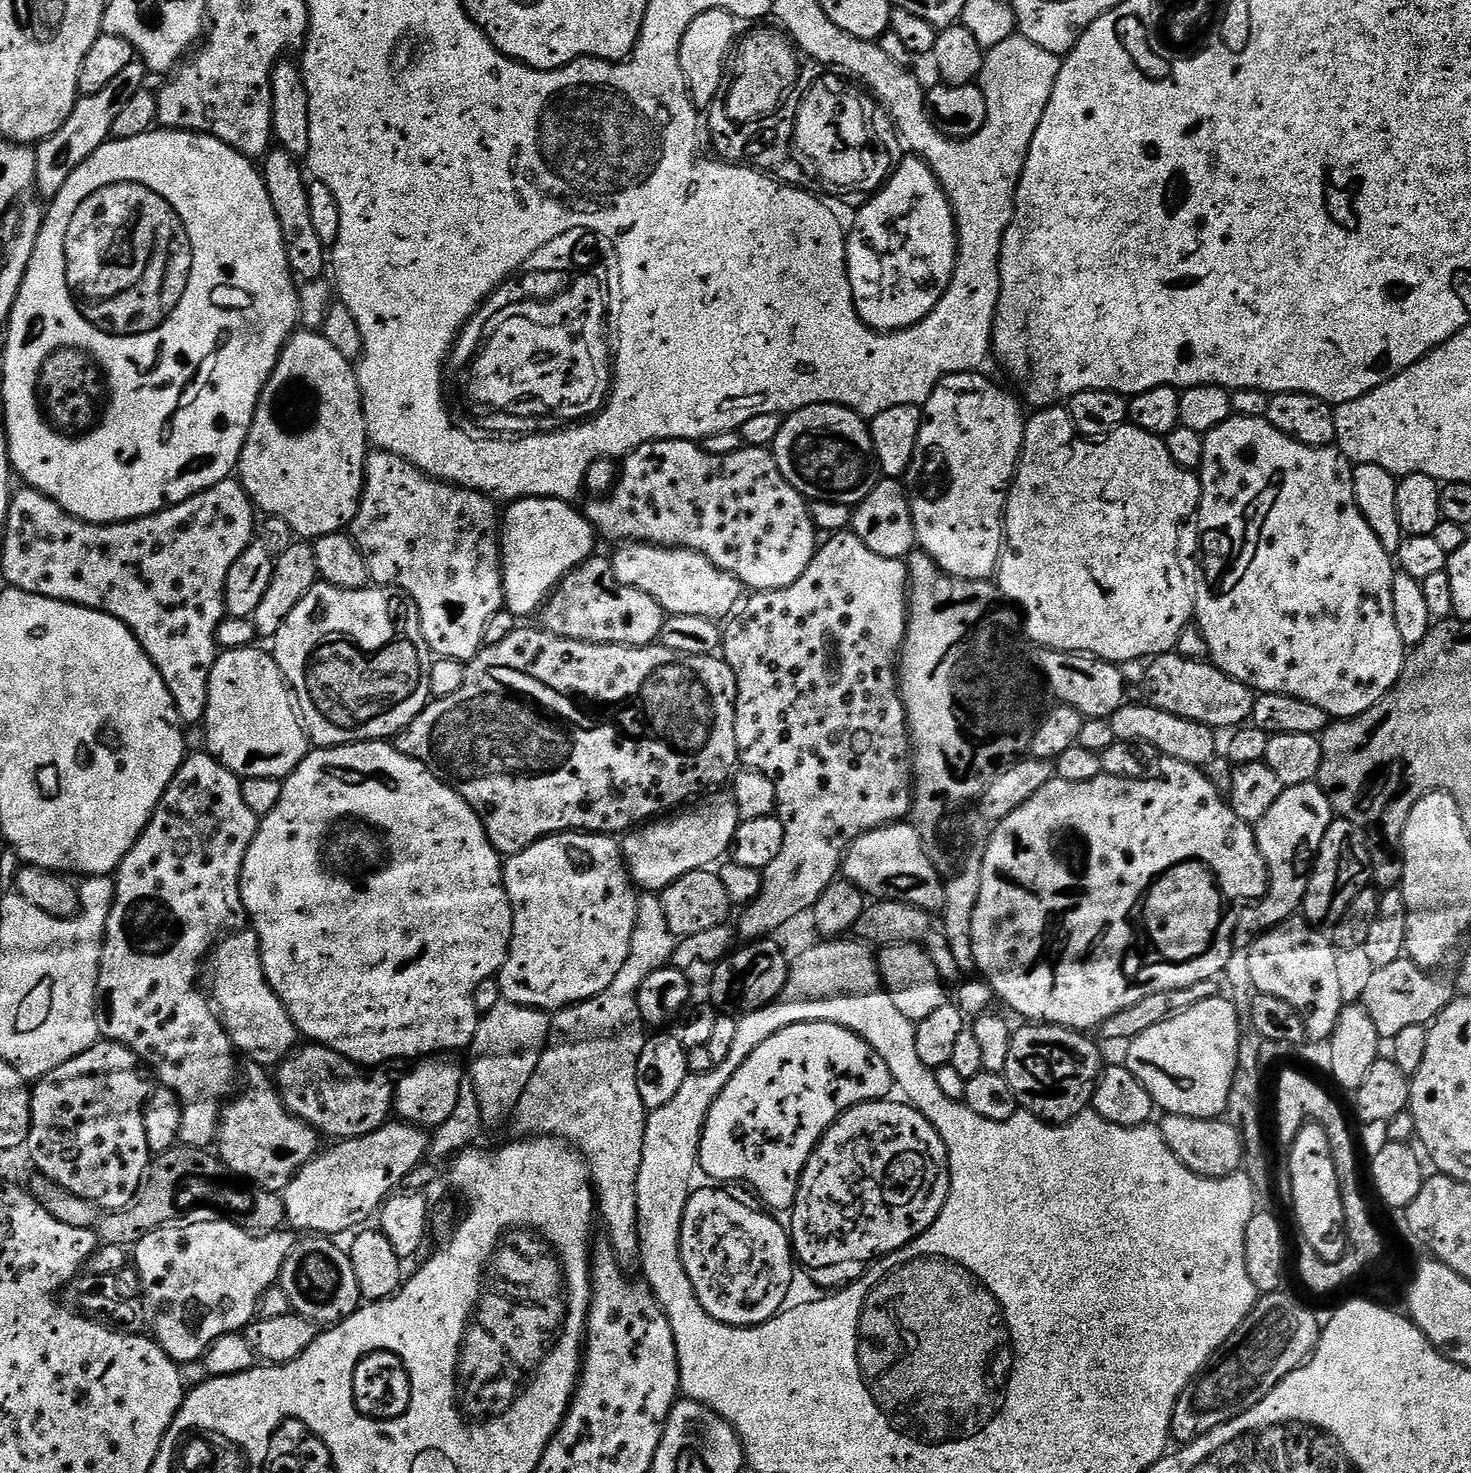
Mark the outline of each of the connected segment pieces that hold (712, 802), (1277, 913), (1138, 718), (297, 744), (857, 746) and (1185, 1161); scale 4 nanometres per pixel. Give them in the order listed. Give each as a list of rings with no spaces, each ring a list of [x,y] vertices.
[[[724,790],[717,791],[715,794],[709,795],[704,799],[699,801],[701,804],[697,808],[689,807],[687,810],[684,810],[689,810],[689,812],[681,811],[679,814],[676,814],[681,814],[681,816],[676,816],[673,820],[664,820],[668,818],[653,819],[643,826],[631,829],[623,837],[622,851],[624,853],[624,863],[628,865],[628,871],[633,881],[641,889],[644,887],[644,890],[647,890],[649,893],[659,893],[661,890],[669,888],[678,878],[682,878],[691,872],[711,869],[717,862],[725,859],[726,853],[732,847],[732,839],[741,822],[736,800]]]
[[[1319,783],[1299,784],[1293,788],[1285,787],[1282,798],[1274,802],[1274,807],[1266,813],[1254,826],[1258,850],[1268,867],[1268,892],[1260,900],[1240,913],[1238,922],[1234,926],[1232,935],[1233,945],[1237,948],[1249,948],[1260,936],[1293,919],[1303,909],[1304,895],[1308,889],[1308,878],[1312,865],[1316,863],[1316,856],[1322,846],[1322,838],[1326,838],[1326,830],[1332,825],[1334,813],[1326,794]]]
[[[1125,702],[1110,717],[1117,740],[1150,742],[1150,746],[1154,746],[1161,757],[1193,764],[1198,769],[1203,769],[1210,761],[1217,759],[1217,733],[1210,726],[1182,718],[1178,714],[1170,714],[1166,710],[1158,710],[1147,702],[1139,703]]]
[[[234,648],[217,655],[202,728],[208,731],[207,751],[236,776],[283,781],[304,761],[310,741],[275,656],[258,649]]]
[[[851,530],[839,531],[827,537],[828,541],[821,543],[816,549],[816,556],[810,562],[810,566],[806,570],[806,574],[802,574],[802,578],[798,578],[798,582],[794,582],[790,586],[786,586],[777,592],[758,592],[743,601],[742,607],[727,621],[726,627],[722,632],[722,659],[730,666],[730,670],[734,670],[734,678],[736,679],[736,717],[734,718],[734,738],[736,739],[736,758],[737,761],[747,771],[761,772],[766,778],[770,778],[770,782],[774,782],[774,790],[776,791],[776,811],[775,815],[780,817],[782,822],[782,830],[784,837],[782,838],[782,854],[778,854],[778,858],[774,858],[774,862],[770,862],[770,866],[766,866],[762,870],[764,881],[762,882],[762,890],[758,894],[758,898],[754,902],[750,902],[743,909],[744,912],[740,916],[740,924],[738,923],[739,933],[747,941],[763,940],[771,937],[772,932],[776,932],[779,928],[787,926],[791,920],[796,920],[800,915],[811,913],[813,906],[818,902],[818,898],[822,898],[822,890],[826,890],[826,886],[830,886],[833,880],[837,879],[838,873],[841,871],[844,854],[848,847],[862,834],[873,832],[876,828],[884,828],[888,824],[895,824],[903,821],[912,810],[912,794],[914,791],[914,773],[912,771],[912,761],[910,759],[910,733],[908,730],[908,715],[904,712],[904,699],[900,697],[900,689],[898,687],[898,657],[900,649],[904,646],[904,636],[908,632],[908,594],[910,585],[908,583],[908,566],[904,560],[895,560],[894,558],[882,558],[882,554],[874,554],[874,550],[870,550],[870,546],[866,546],[866,542],[862,542],[862,538],[858,538],[856,533]]]
[[[1171,1114],[1165,1115],[1163,1118],[1165,1120],[1159,1121],[1158,1124],[1160,1133],[1162,1138],[1166,1138],[1166,1146],[1170,1146],[1170,1150],[1174,1150],[1174,1158],[1178,1158],[1178,1162],[1182,1162],[1182,1166],[1189,1168],[1194,1174],[1205,1176],[1211,1180],[1221,1180],[1241,1171],[1246,1160],[1245,1138],[1235,1123],[1224,1118],[1207,1120],[1206,1118],[1190,1118],[1189,1116],[1173,1116]]]

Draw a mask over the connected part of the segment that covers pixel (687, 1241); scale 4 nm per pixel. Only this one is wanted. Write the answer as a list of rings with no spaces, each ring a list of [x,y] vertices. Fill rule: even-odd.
[[[721,1194],[689,1198],[680,1227],[680,1260],[701,1306],[724,1324],[762,1320],[780,1304],[785,1288],[788,1288],[787,1245],[787,1236],[781,1232],[780,1223],[772,1224],[765,1217],[753,1215],[747,1208],[727,1200]]]

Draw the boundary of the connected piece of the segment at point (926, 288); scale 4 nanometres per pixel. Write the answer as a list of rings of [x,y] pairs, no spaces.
[[[908,160],[908,163],[904,164],[904,168],[901,168],[900,176],[896,177],[891,188],[884,192],[884,196],[880,196],[870,208],[864,210],[856,227],[856,234],[852,236],[851,252],[849,253],[852,271],[850,290],[860,321],[878,332],[901,332],[904,328],[922,323],[932,313],[934,306],[938,306],[938,302],[944,297],[944,291],[950,286],[952,275],[956,269],[956,246],[956,215],[952,213],[952,204],[948,201],[948,195],[945,194],[943,186],[940,185],[940,179],[932,173],[924,160]]]

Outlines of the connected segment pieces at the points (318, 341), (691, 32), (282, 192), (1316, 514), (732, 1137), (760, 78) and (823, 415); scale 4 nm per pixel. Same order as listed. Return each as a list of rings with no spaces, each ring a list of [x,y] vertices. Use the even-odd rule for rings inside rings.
[[[300,330],[289,336],[287,344],[280,351],[280,357],[274,366],[272,377],[262,390],[248,437],[242,446],[238,465],[238,480],[243,484],[245,492],[248,493],[248,499],[259,511],[261,508],[262,511],[269,512],[270,515],[277,516],[280,520],[285,520],[300,535],[297,537],[315,538],[331,532],[343,532],[351,525],[352,519],[356,517],[360,509],[360,495],[364,492],[364,464],[368,460],[369,451],[370,441],[366,430],[362,394],[353,361],[342,358],[342,354],[338,354],[338,350],[334,350],[334,346],[330,346],[330,342],[326,342],[326,338],[319,331]]]
[[[712,8],[694,18],[683,35],[682,46],[679,48],[679,62],[692,95],[692,102],[697,109],[710,108],[718,94],[718,87],[725,81],[724,69],[738,38],[736,24],[738,25],[737,17],[732,13]]]
[[[276,146],[263,157],[262,175],[266,190],[270,194],[270,202],[274,206],[274,214],[278,214],[278,226],[282,226],[282,242],[286,246],[288,265],[301,281],[318,280],[325,275],[324,268],[326,272],[326,246],[322,238],[318,238],[310,218],[305,169],[301,165],[300,169],[296,164],[299,164],[297,157]]]
[[[1231,415],[1222,426],[1210,430],[1204,436],[1200,477],[1200,506],[1196,509],[1192,533],[1187,533],[1182,544],[1182,570],[1194,589],[1194,620],[1208,643],[1211,663],[1257,693],[1273,692],[1302,698],[1313,706],[1326,710],[1330,718],[1357,716],[1378,703],[1393,686],[1404,669],[1406,645],[1398,634],[1398,622],[1394,622],[1394,578],[1397,569],[1393,557],[1378,542],[1374,530],[1362,518],[1358,502],[1354,498],[1354,465],[1339,447],[1311,448],[1299,444],[1264,418],[1246,418]]]
[[[810,1022],[795,1024],[768,1036],[738,1066],[738,1074],[726,1082],[726,1090],[718,1094],[714,1106],[704,1123],[700,1139],[703,1145],[703,1165],[711,1176],[740,1176],[752,1180],[776,1210],[791,1208],[792,1193],[796,1189],[797,1172],[804,1163],[808,1151],[816,1148],[821,1136],[857,1104],[879,1102],[891,1097],[894,1092],[890,1066],[882,1062],[878,1053],[856,1032],[840,1024]]]
[[[765,30],[752,32],[744,41],[743,39],[739,41],[734,64],[744,74],[729,83],[731,112],[734,118],[744,120],[744,118],[754,116],[756,112],[768,110],[778,100],[778,96],[784,92],[784,88],[790,82],[796,82],[798,66],[793,62],[790,52],[786,50],[791,45],[793,43],[782,33]]]
[[[815,404],[791,413],[778,430],[774,455],[786,482],[797,488],[809,502],[855,506],[862,503],[882,479],[880,463],[865,417],[859,416],[851,408],[844,408],[841,404]]]

